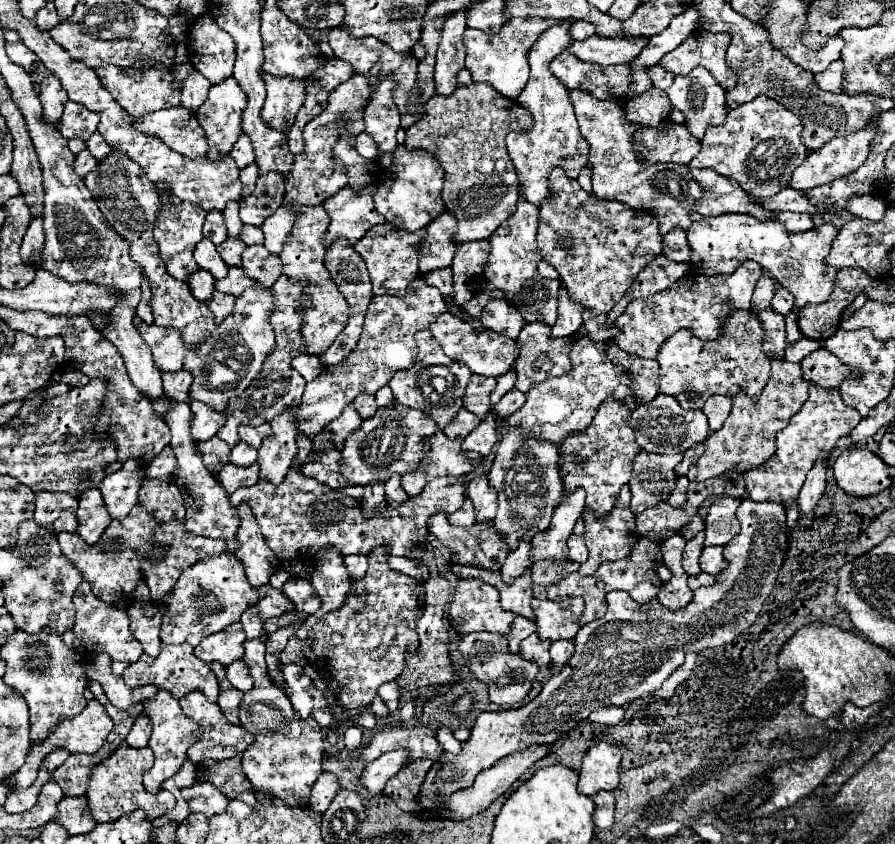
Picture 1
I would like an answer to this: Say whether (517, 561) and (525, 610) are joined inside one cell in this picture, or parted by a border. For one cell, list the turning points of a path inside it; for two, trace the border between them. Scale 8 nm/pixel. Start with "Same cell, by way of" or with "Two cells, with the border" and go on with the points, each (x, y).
Two cells, with the border (500, 572), (503, 583), (505, 585), (512, 585), (515, 579), (518, 579), (529, 569)

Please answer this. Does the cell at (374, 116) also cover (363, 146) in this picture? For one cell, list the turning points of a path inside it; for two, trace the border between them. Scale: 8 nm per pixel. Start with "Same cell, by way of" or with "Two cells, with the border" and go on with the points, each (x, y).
Two cells, with the border (365, 132), (368, 133), (378, 143), (378, 150), (380, 156)

